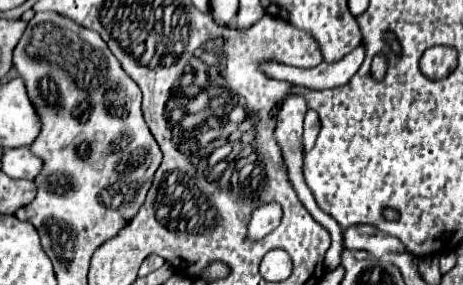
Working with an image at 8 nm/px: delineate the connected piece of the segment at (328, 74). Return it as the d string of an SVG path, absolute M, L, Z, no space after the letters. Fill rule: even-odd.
M363 45L347 53L347 57L335 61L335 63L319 63L309 69L299 69L295 65L279 65L277 61L263 61L261 69L267 73L267 77L273 79L283 79L295 85L303 85L309 89L331 89L331 87L341 87L345 85L355 71L361 67L365 57Z

